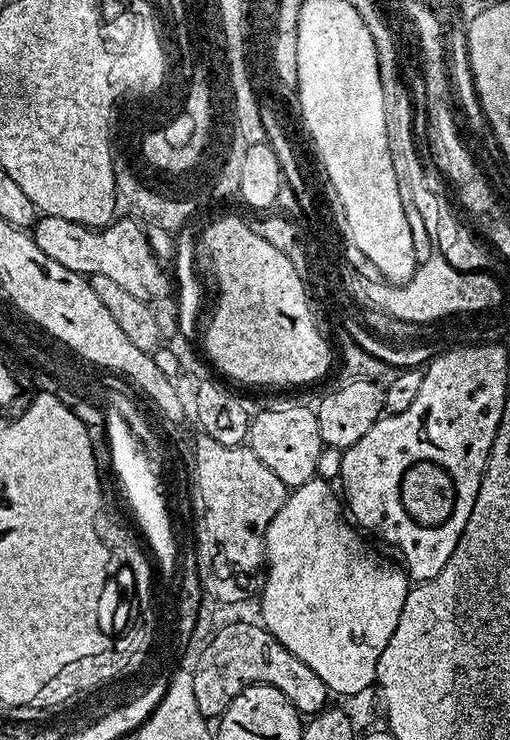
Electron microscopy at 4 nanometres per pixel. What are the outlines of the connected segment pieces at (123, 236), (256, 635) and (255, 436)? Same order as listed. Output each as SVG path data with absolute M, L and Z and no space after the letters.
M41 215L30 235L36 239L38 250L50 254L54 262L66 266L66 270L79 272L85 278L101 276L118 282L134 298L145 302L156 302L170 292L170 276L164 273L165 265L152 252L151 244L143 227L132 220L113 219L102 228L88 228L66 218Z
M227 622L221 623L200 656L196 658L192 673L194 674L194 698L198 701L198 710L209 718L223 716L225 710L246 690L255 684L274 686L286 694L286 698L296 711L311 718L317 712L324 711L330 704L330 693L326 682L302 662L286 646L269 634L268 629L258 625Z
M292 404L289 408L264 408L251 417L248 426L247 447L262 458L288 489L310 482L316 476L318 454L326 447L315 411L304 404Z

